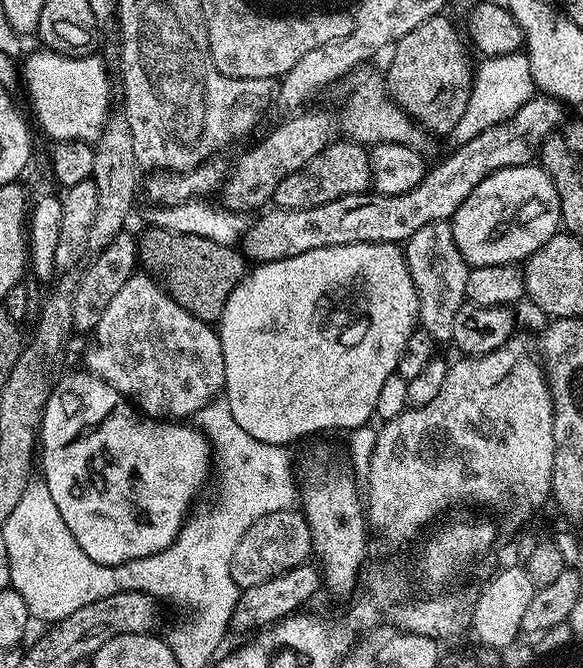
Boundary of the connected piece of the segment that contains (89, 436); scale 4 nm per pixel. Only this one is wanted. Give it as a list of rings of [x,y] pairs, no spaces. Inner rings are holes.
[[[79,370],[80,372],[69,371],[67,374],[61,375],[60,381],[54,386],[54,390],[50,394],[50,398],[46,402],[44,407],[44,421],[40,424],[40,438],[38,441],[39,451],[44,452],[44,472],[42,472],[42,479],[46,482],[46,486],[50,490],[50,498],[54,498],[54,506],[58,506],[58,514],[62,514],[62,522],[66,522],[66,526],[70,526],[70,534],[74,534],[74,542],[78,542],[78,546],[82,546],[82,550],[86,550],[86,554],[90,554],[90,558],[94,558],[94,562],[99,564],[125,564],[127,560],[137,560],[138,558],[144,558],[150,554],[158,554],[162,550],[166,550],[166,546],[170,546],[170,542],[176,540],[176,535],[180,532],[180,527],[184,524],[184,521],[188,519],[190,513],[193,511],[194,505],[192,503],[196,500],[196,495],[204,488],[204,483],[208,480],[208,472],[210,476],[210,469],[214,464],[214,457],[212,454],[212,446],[208,443],[203,432],[195,426],[189,426],[184,422],[165,422],[159,418],[153,418],[151,416],[145,416],[141,414],[134,407],[131,400],[127,396],[122,395],[118,390],[114,390],[114,386],[110,386],[102,378],[93,376],[91,372],[87,370]]]

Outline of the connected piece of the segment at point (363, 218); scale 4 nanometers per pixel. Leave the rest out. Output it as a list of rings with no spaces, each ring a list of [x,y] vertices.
[[[543,94],[535,95],[512,117],[490,126],[470,142],[449,151],[449,156],[441,164],[433,168],[431,165],[425,171],[422,182],[418,182],[414,190],[406,190],[406,194],[383,196],[380,192],[369,190],[334,198],[322,206],[310,206],[306,210],[269,207],[255,217],[257,220],[249,223],[244,232],[242,251],[249,261],[265,264],[282,258],[294,258],[298,254],[306,254],[306,250],[318,250],[322,246],[346,246],[358,242],[399,245],[406,242],[414,230],[422,230],[422,226],[430,226],[430,222],[451,221],[471,190],[492,172],[531,163],[540,145],[553,129],[563,123],[563,110],[561,101]]]

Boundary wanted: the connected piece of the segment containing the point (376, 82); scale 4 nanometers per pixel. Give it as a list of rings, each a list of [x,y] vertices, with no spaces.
[[[360,66],[354,72],[356,81],[352,84],[352,93],[344,104],[340,116],[338,112],[338,128],[347,139],[356,144],[375,146],[378,144],[405,144],[415,152],[428,154],[432,144],[429,133],[425,132],[411,116],[404,113],[399,104],[392,103],[386,87],[386,80],[372,69],[372,66]]]

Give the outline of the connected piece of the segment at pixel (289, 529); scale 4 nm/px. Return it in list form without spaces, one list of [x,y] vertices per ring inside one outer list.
[[[299,511],[266,514],[266,518],[258,518],[258,522],[246,530],[238,550],[234,550],[234,558],[230,558],[230,574],[234,582],[245,589],[297,568],[312,555],[312,532]]]

